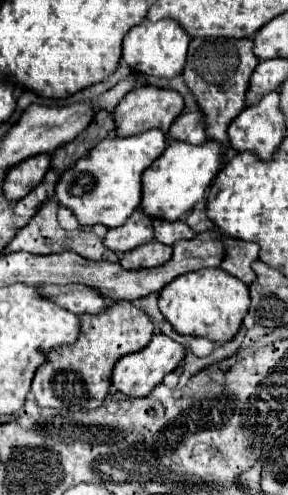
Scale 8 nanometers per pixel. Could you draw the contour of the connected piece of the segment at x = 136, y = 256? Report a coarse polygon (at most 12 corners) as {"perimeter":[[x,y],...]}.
{"perimeter":[[149,241],[127,251],[119,263],[129,271],[167,263],[173,249]]}

